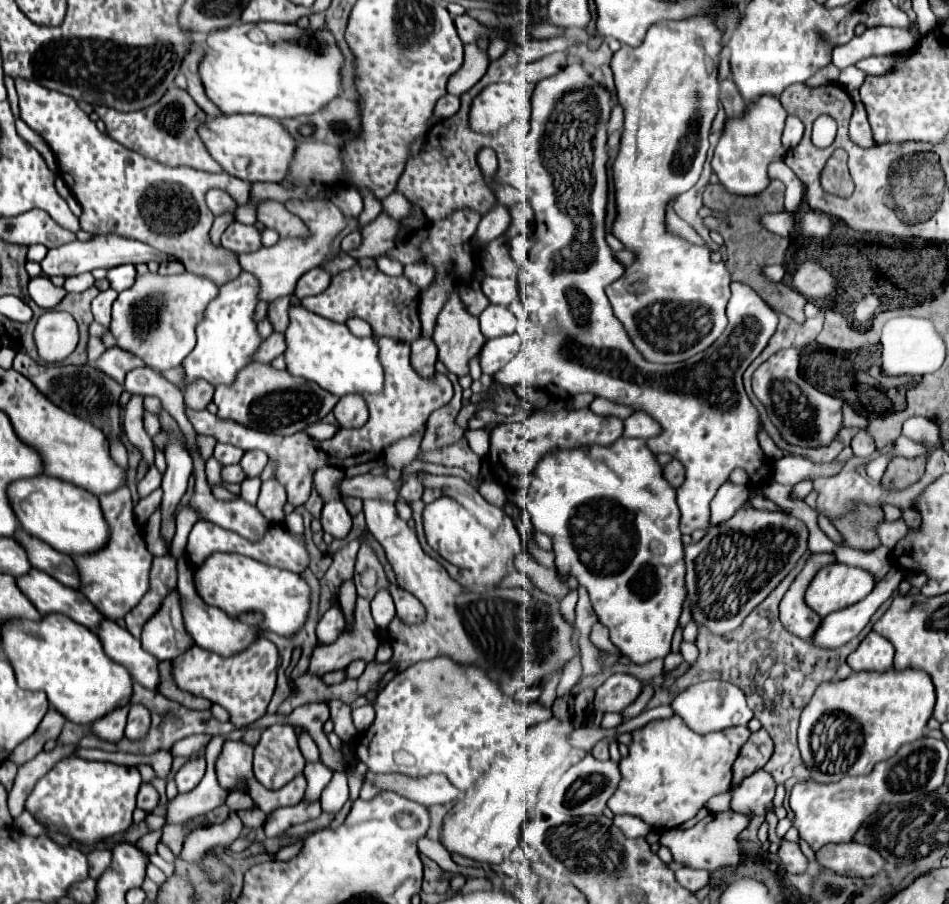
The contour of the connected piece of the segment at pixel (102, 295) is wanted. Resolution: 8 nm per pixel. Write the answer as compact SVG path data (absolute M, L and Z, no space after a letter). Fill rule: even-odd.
M109 288L105 292L99 292L97 298L91 302L91 312L95 316L95 322L103 324L105 328L109 326L109 320L111 320L111 304L113 304L115 298L117 298L117 292L113 288Z

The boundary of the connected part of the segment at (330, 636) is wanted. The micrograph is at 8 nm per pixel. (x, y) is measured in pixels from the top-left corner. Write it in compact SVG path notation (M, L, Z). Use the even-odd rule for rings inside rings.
M331 606L317 624L317 638L325 644L331 644L339 638L343 628L345 628L343 612L339 610L339 606Z

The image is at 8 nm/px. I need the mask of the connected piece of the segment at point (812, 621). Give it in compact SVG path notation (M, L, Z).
M811 554L803 566L803 570L797 574L797 578L793 580L791 588L787 590L787 594L783 596L781 604L779 604L779 618L781 624L785 626L787 632L795 634L797 638L803 640L811 640L813 632L819 626L819 616L805 604L803 596L805 590L809 586L809 582L813 580L813 576L817 574L819 568L823 568L825 564L831 564L835 560L833 554Z

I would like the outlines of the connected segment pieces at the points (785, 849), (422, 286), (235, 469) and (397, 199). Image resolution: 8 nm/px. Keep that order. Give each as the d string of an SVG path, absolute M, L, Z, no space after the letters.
M783 840L779 848L779 858L789 874L803 874L807 870L807 858L799 850L799 844Z
M409 264L409 266L405 266L403 274L411 284L415 284L421 292L425 292L435 276L435 270L427 264Z
M239 464L223 466L221 476L223 476L223 480L227 480L227 482L235 482L235 484L241 484L241 482L245 480L245 472L243 472L243 468L241 468Z
M395 190L395 192L391 192L391 194L383 200L383 210L385 210L391 218L401 220L401 218L405 218L405 216L411 212L411 204L409 204L409 200L407 200L399 190Z

